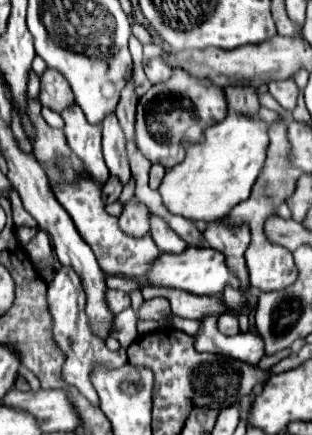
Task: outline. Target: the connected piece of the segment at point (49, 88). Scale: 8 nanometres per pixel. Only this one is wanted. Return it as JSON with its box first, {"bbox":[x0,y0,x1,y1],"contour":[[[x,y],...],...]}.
{"bbox":[40,68,74,112],"contour":[[[46,68],[44,74],[40,76],[40,102],[42,106],[48,106],[56,112],[62,112],[64,108],[72,106],[74,102],[70,84],[66,82],[66,78],[62,78],[62,74],[58,74],[58,70],[50,70]]]}

